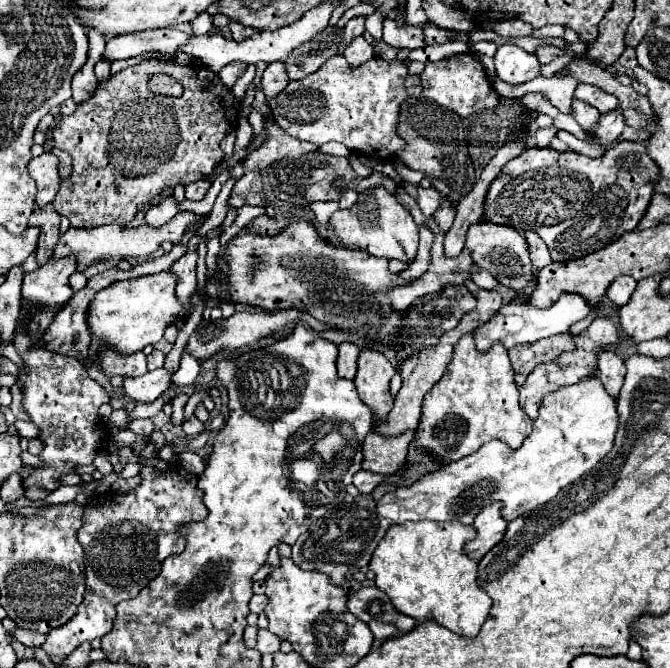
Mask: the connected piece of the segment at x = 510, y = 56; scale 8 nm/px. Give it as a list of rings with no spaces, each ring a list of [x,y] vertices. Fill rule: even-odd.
[[[501,44],[495,54],[497,78],[507,84],[525,84],[539,76],[541,64],[535,54],[527,54],[515,44]]]

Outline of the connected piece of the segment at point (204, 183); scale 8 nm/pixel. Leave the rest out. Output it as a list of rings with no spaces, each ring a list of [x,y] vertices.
[[[201,180],[201,182],[189,184],[189,186],[185,186],[185,198],[187,200],[203,200],[209,188],[211,188],[211,180]]]

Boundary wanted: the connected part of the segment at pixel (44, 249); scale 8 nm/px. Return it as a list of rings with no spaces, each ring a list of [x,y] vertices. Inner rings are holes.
[[[37,208],[29,216],[29,226],[41,228],[41,236],[39,236],[39,244],[37,244],[35,254],[37,254],[37,262],[45,264],[51,258],[53,248],[59,238],[59,214],[51,208]]]

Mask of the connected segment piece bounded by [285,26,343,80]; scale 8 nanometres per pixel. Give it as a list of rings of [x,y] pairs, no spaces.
[[[327,26],[313,42],[305,42],[305,46],[299,46],[293,50],[293,54],[285,60],[287,74],[291,80],[303,78],[305,74],[311,74],[313,70],[319,70],[321,64],[331,58],[337,52],[337,44],[341,42],[341,28]]]

